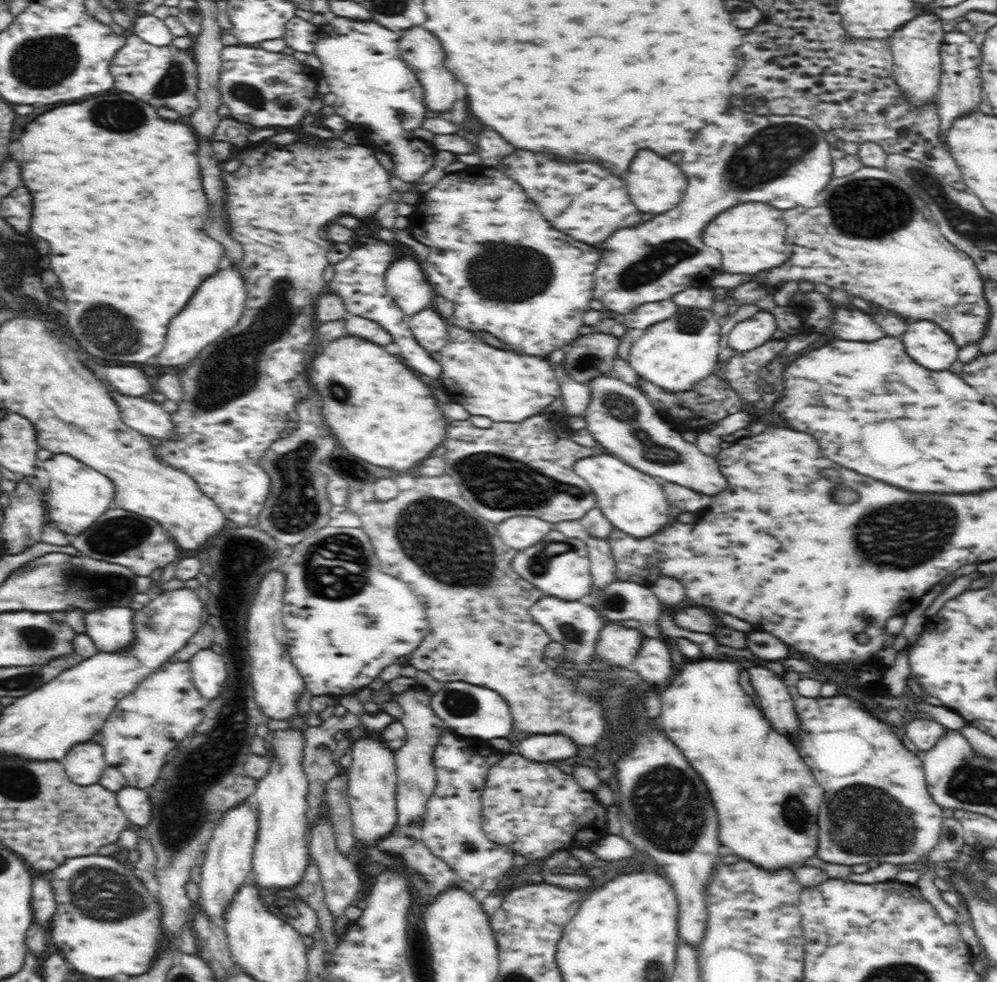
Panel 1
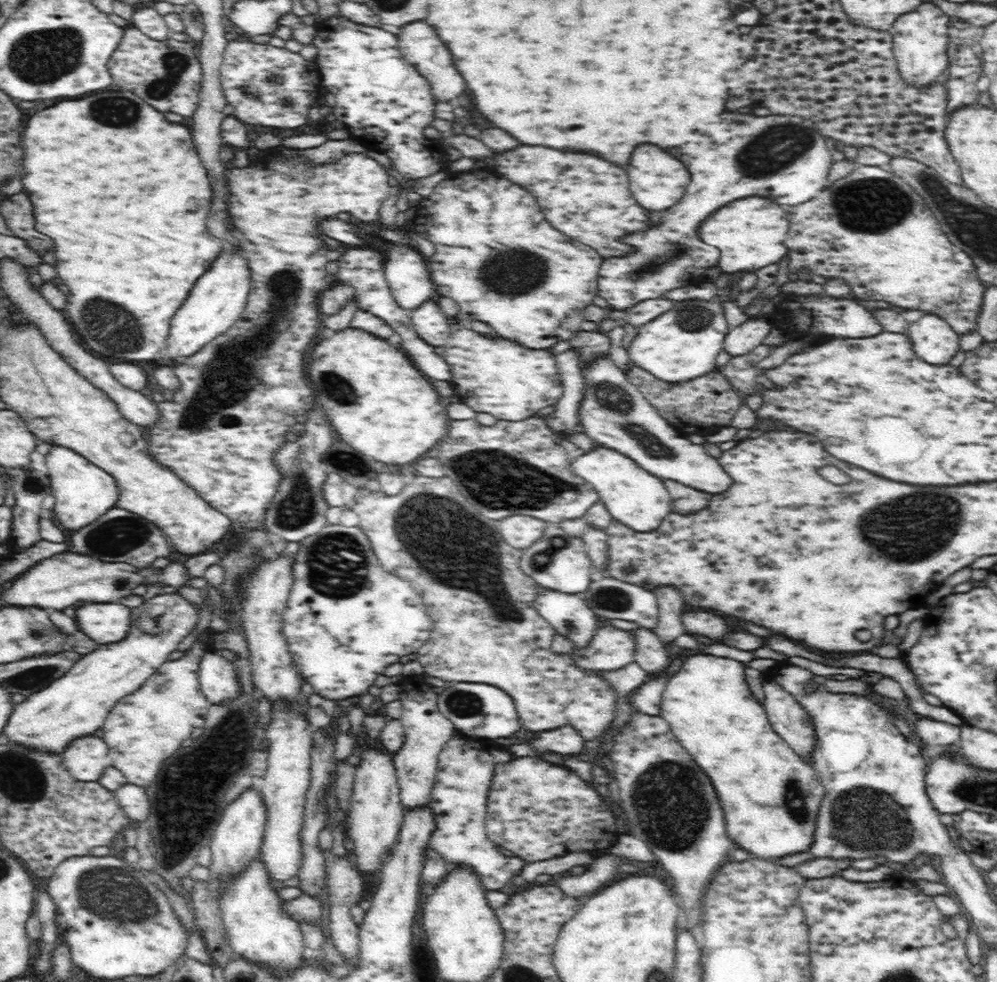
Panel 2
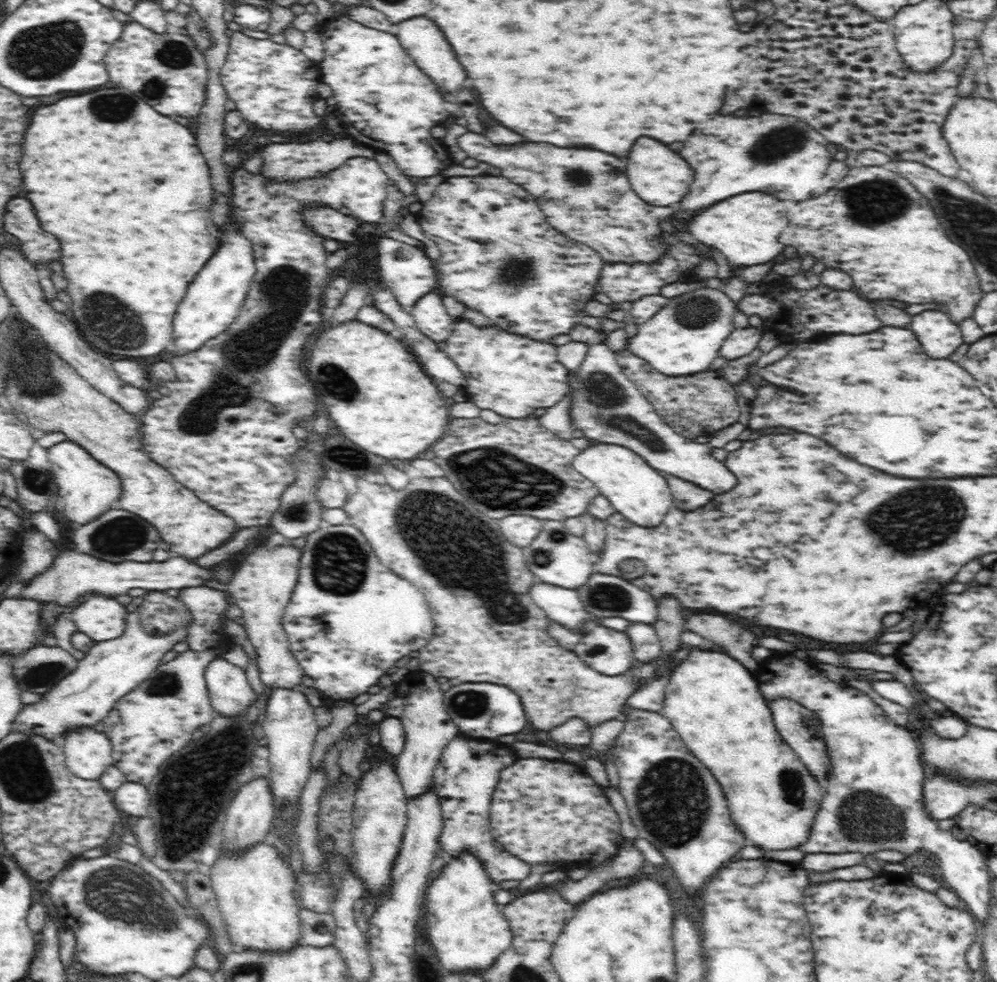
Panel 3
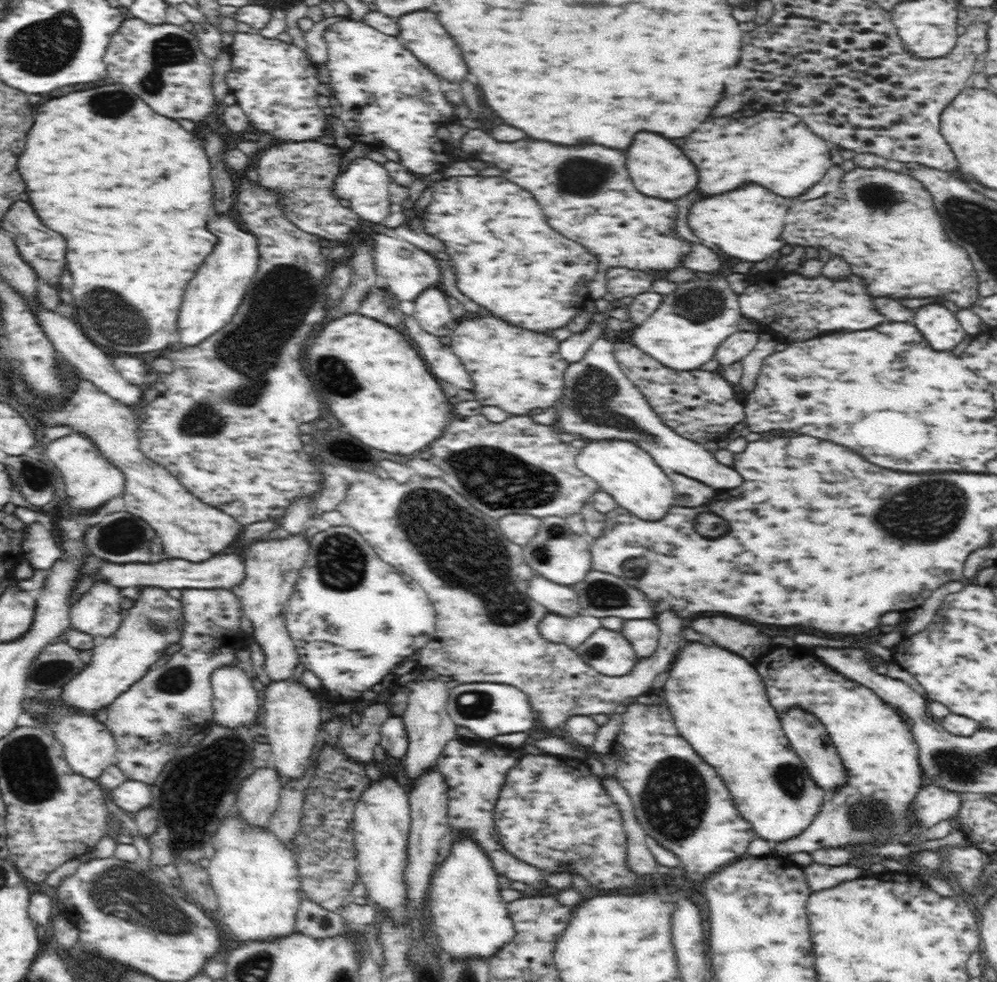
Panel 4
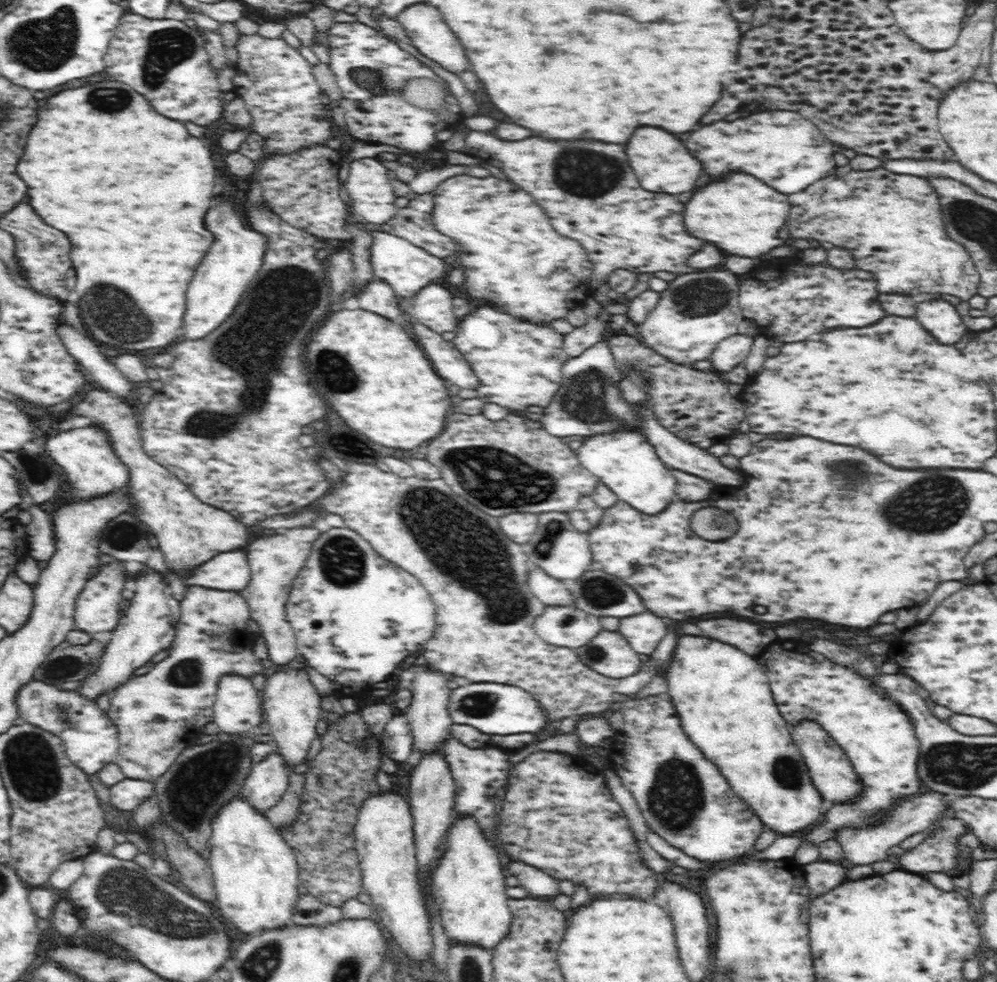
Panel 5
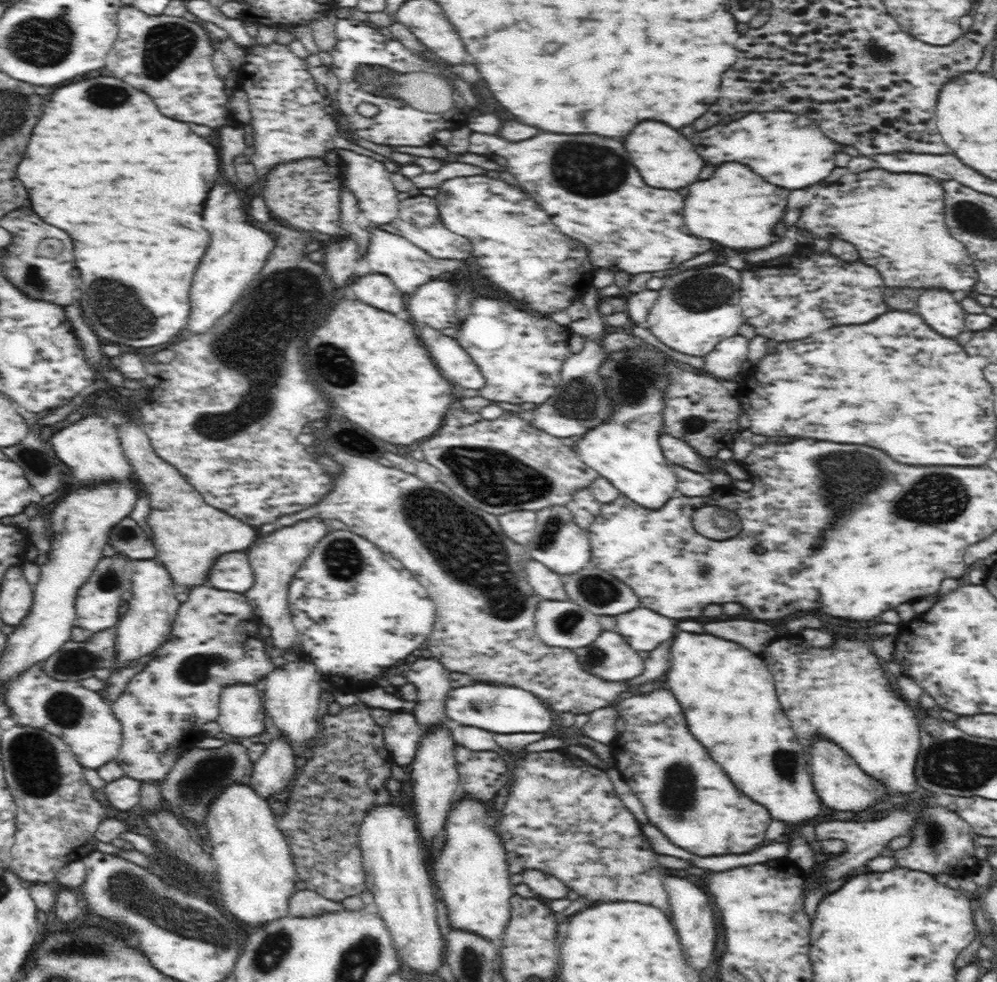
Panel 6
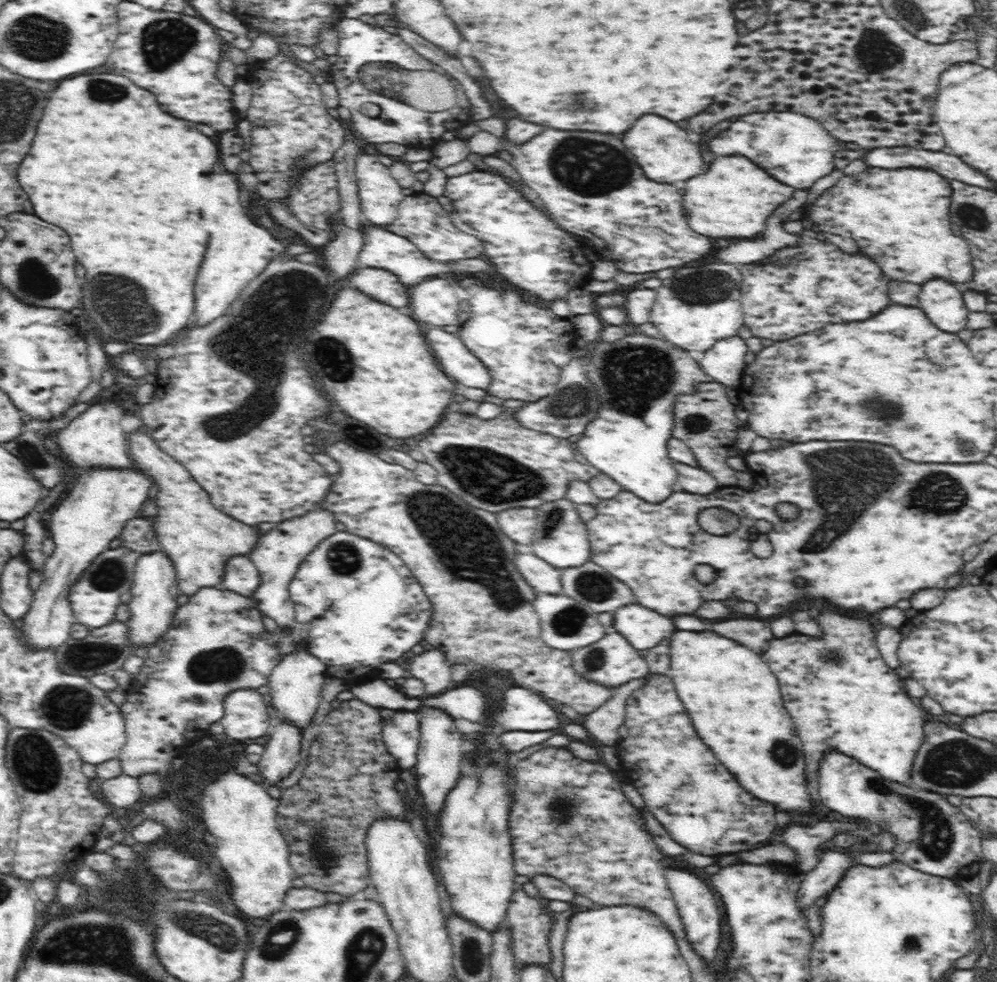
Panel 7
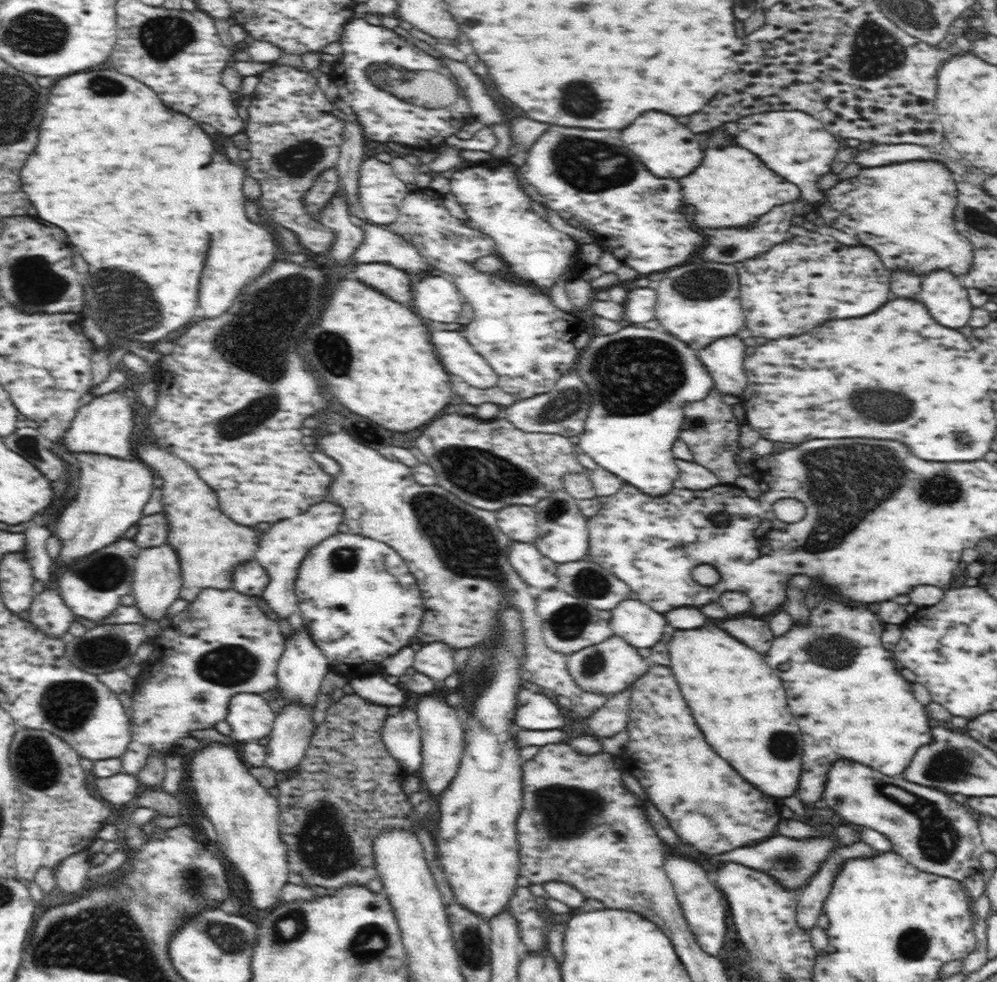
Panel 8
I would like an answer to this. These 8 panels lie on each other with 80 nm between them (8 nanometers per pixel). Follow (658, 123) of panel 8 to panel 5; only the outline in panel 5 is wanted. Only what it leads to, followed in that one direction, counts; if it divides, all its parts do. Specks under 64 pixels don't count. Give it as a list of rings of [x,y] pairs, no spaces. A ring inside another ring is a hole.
[[[642,126],[642,130],[634,132],[634,138],[626,144],[626,154],[630,160],[630,166],[636,174],[636,180],[644,190],[650,192],[666,192],[666,194],[680,194],[688,192],[696,186],[698,176],[702,170],[698,170],[698,162],[686,154],[686,146],[674,134],[666,134],[664,130],[654,130],[654,126]]]

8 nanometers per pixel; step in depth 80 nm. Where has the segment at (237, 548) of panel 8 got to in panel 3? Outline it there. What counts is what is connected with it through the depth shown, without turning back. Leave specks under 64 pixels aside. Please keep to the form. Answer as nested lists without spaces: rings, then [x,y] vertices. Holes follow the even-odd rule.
[[[54,351],[46,354],[52,382],[56,384],[42,396],[22,396],[14,380],[8,380],[6,396],[24,414],[26,424],[44,432],[62,432],[71,444],[86,449],[99,464],[114,471],[122,485],[121,509],[144,518],[154,525],[162,540],[169,544],[166,550],[175,556],[195,560],[220,548],[237,531],[235,521],[204,502],[193,490],[178,482],[173,474],[154,462],[145,453],[141,438],[140,419],[126,412],[124,407],[92,388],[73,368]]]

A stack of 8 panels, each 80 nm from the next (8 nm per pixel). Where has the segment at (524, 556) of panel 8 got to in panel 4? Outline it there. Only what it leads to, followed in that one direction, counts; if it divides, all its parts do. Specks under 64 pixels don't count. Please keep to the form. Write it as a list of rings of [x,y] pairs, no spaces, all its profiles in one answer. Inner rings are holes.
[[[534,573],[526,592],[531,599],[555,616],[573,617],[578,613],[582,614],[578,596],[570,586],[558,586],[554,581],[548,581],[542,575]]]

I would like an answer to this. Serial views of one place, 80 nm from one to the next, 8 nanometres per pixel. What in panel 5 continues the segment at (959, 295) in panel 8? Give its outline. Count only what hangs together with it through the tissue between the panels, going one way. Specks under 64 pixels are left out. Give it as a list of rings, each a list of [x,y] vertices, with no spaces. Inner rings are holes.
[[[920,298],[916,306],[916,318],[942,344],[958,342],[967,328],[954,304],[938,298],[928,298],[924,302]]]

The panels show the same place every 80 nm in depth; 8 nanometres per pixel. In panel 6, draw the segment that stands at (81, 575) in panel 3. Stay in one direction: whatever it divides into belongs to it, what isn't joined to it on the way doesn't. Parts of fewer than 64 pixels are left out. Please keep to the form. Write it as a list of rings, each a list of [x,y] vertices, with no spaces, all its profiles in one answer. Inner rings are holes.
[[[228,552],[210,566],[210,587],[244,594],[254,584],[254,571],[246,552]]]

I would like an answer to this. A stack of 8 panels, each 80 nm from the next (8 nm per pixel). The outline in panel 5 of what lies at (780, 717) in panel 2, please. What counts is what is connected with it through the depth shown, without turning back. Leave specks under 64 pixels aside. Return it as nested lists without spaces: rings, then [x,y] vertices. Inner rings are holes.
[[[800,719],[798,724],[789,724],[788,731],[790,731],[792,741],[799,747],[800,754],[804,757],[814,787],[824,799],[832,803],[843,803],[857,797],[859,790],[862,790],[862,785],[858,777],[854,778],[854,774],[850,774],[852,772],[850,760],[842,758],[843,751],[818,723],[813,719]]]

